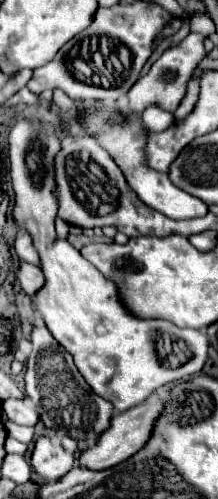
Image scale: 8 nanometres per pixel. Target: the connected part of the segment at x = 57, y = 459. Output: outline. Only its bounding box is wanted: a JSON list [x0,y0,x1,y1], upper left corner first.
[30,435,76,483]

